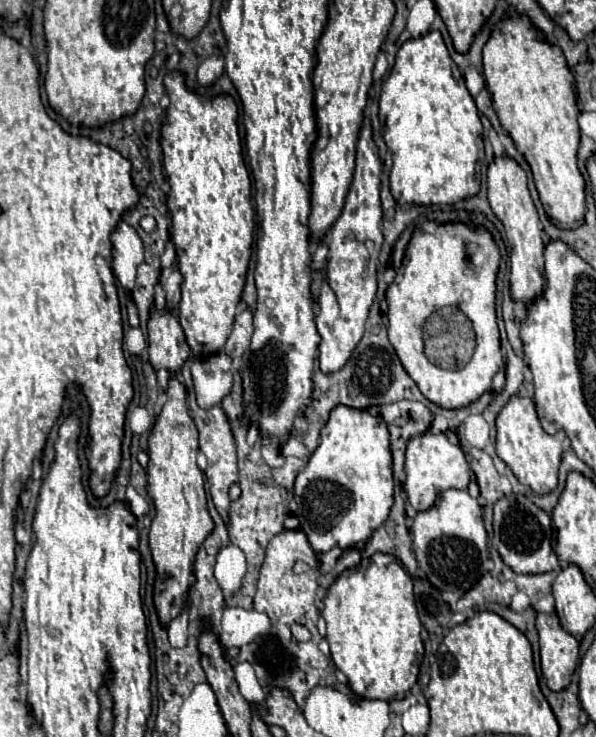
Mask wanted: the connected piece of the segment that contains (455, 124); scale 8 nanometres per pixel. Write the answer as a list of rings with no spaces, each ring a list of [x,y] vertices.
[[[430,31],[418,39],[408,39],[396,53],[396,63],[394,69],[390,73],[390,77],[384,81],[382,85],[382,93],[380,93],[380,123],[384,127],[384,141],[388,145],[388,149],[392,151],[394,157],[394,165],[390,171],[390,189],[392,195],[398,203],[418,203],[418,205],[444,205],[444,203],[456,203],[460,199],[464,199],[466,195],[476,195],[480,189],[480,141],[482,141],[482,123],[478,117],[478,109],[474,103],[474,97],[468,93],[464,77],[458,69],[458,65],[450,59],[446,43],[440,35],[440,31]]]

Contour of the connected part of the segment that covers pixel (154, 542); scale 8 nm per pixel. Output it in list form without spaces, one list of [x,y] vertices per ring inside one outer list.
[[[176,375],[168,377],[166,403],[156,417],[156,423],[148,437],[148,493],[154,499],[156,517],[150,527],[150,549],[156,563],[154,603],[158,609],[160,623],[166,627],[172,617],[184,609],[184,597],[188,587],[194,583],[192,563],[198,547],[214,529],[212,517],[206,509],[204,477],[196,463],[198,453],[198,431],[188,415],[186,387]]]

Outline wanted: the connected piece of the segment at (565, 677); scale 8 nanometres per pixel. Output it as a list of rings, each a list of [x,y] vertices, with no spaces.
[[[536,615],[536,629],[540,635],[540,659],[542,673],[552,691],[560,691],[570,685],[572,673],[578,665],[578,639],[560,627],[554,615],[554,625],[548,625],[546,615]]]

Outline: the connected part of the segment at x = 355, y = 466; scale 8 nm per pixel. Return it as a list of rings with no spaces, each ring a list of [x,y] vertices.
[[[346,405],[332,409],[326,427],[320,431],[320,445],[312,453],[308,465],[298,473],[294,483],[294,501],[290,505],[292,515],[300,519],[300,531],[308,535],[312,549],[320,555],[334,545],[350,547],[358,541],[366,541],[386,519],[394,503],[392,483],[392,455],[390,455],[390,431],[380,415],[372,415],[368,409],[358,411]]]

